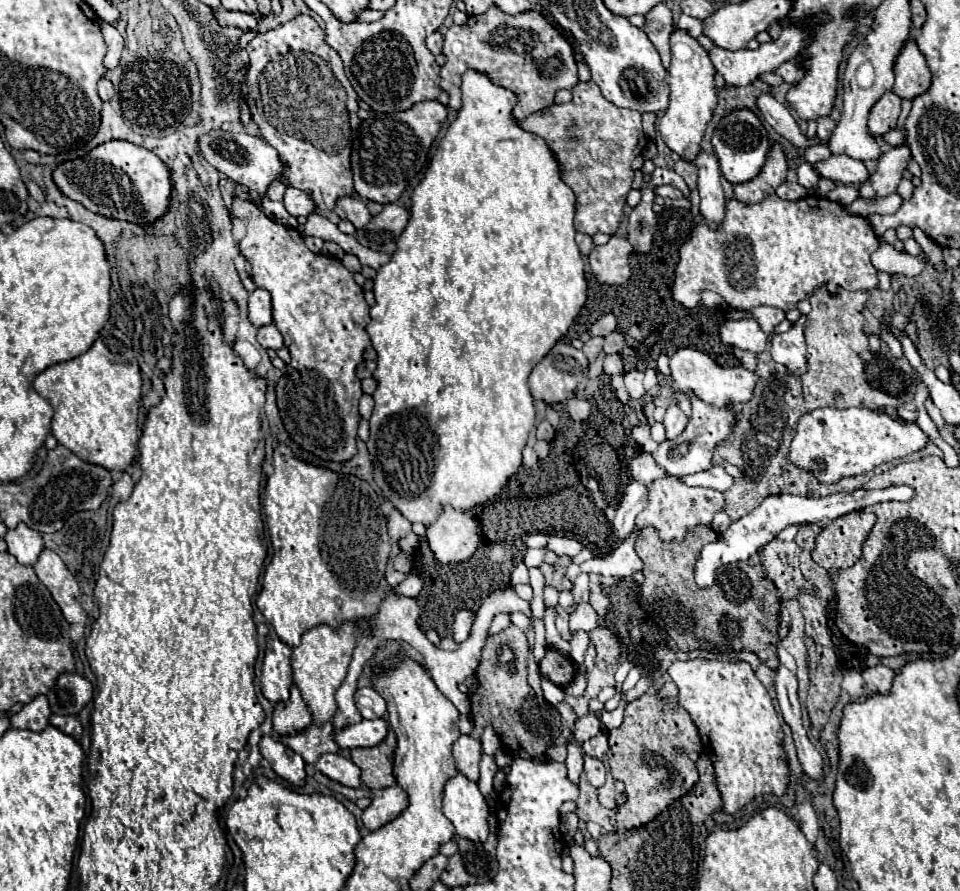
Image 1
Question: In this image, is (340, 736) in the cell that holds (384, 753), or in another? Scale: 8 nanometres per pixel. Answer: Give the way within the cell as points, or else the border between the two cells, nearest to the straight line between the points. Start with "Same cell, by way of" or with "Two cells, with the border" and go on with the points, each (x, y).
Two cells, with the border (347, 752), (356, 748), (373, 748), (378, 746), (388, 735), (390, 728)

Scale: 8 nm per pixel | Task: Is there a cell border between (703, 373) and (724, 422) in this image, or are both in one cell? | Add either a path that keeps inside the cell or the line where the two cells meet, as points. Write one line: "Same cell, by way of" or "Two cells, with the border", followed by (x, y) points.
Two cells, with the border (674, 388), (683, 391), (693, 390), (698, 395), (698, 398), (715, 407), (726, 407), (731, 403), (737, 405)

